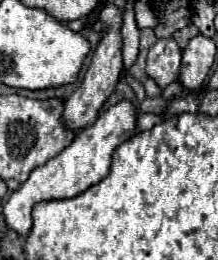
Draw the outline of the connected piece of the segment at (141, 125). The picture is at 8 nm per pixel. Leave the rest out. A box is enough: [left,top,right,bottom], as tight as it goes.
[137,113,163,131]

